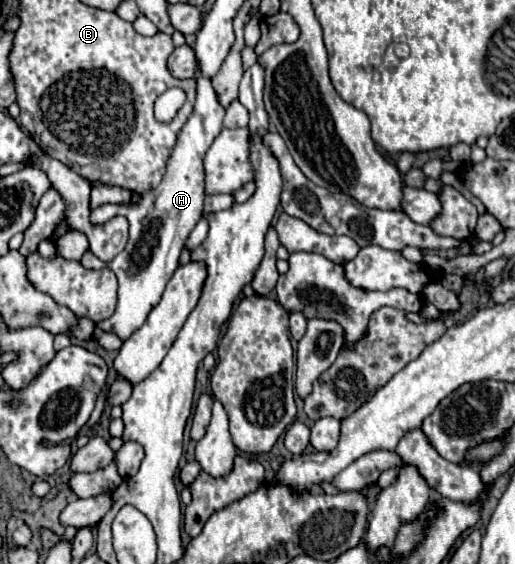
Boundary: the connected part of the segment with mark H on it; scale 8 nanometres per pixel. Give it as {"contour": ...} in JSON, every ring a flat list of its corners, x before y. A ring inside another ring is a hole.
{"contour":[[196,69,196,103,194,113,188,117,184,127,178,133,178,141,172,149,170,161,166,165,166,175,162,183,152,193,138,193,136,203,106,203,92,211,92,221,102,223,114,215,124,215,130,221,130,239,122,253,118,253,108,267,118,277,118,305,110,319,100,321,96,327,110,331,126,341,134,331,138,331,148,313,158,305,162,291,174,271,180,265,180,253,186,245,186,239,194,225,202,219,204,203,204,155,210,149,212,141,222,131,224,109,216,101,216,93,208,77]]}

